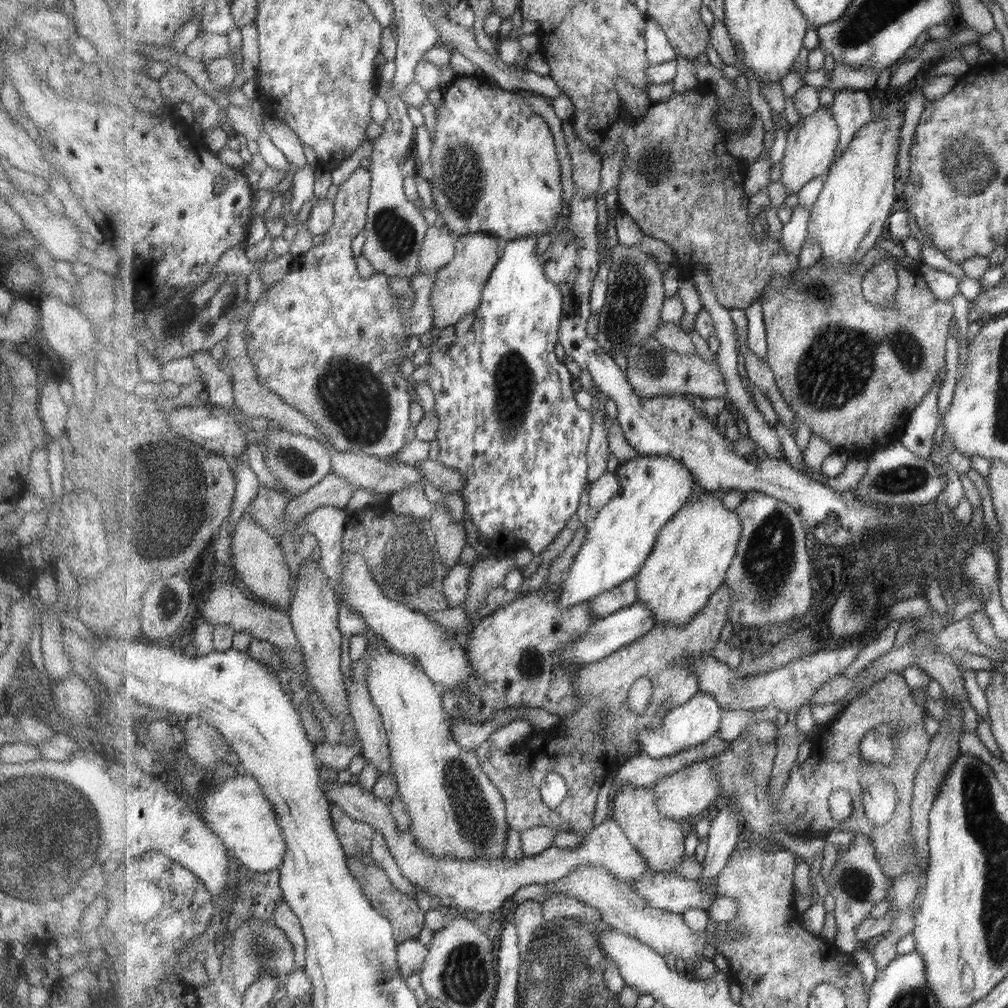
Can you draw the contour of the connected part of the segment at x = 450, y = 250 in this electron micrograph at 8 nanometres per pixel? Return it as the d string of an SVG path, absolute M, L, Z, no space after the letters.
M447 226L440 228L430 227L426 232L426 238L421 249L421 273L434 275L445 265L455 260L455 255L457 255L457 239L459 239L459 235L455 235Z

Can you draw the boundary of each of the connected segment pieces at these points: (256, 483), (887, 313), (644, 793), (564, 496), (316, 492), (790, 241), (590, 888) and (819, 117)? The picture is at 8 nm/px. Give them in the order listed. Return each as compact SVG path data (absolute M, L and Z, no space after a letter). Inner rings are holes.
M239 455L236 459L238 460L237 486L234 502L230 510L231 523L229 523L228 528L231 534L237 528L239 520L243 518L243 514L247 512L251 502L257 499L259 489L261 489L261 481L259 481L258 475L250 468L250 463L246 460L245 455Z
M879 247L872 248L863 256L863 260L859 264L847 266L847 268L839 268L833 266L829 260L819 260L817 264L809 266L807 270L797 270L794 274L781 276L775 274L771 276L771 282L767 284L765 292L763 292L763 316L766 323L768 354L766 360L774 373L776 384L783 394L788 406L801 418L805 424L811 426L815 435L825 438L827 442L831 442L836 449L847 451L851 448L863 448L869 457L878 449L889 445L900 439L904 434L905 425L909 421L909 416L915 408L921 405L921 402L932 392L932 389L938 382L942 374L942 369L947 366L947 344L951 344L951 336L955 336L955 308L947 303L947 300L941 300L935 296L935 292L931 290L931 285L927 284L922 276L917 276L913 269L899 267L900 286L893 304L885 304L885 306L875 306L873 302L867 300L863 290L861 290L861 282L863 276L867 274L875 264L892 258L891 253L887 254L885 249L879 250Z
M625 786L614 796L613 818L623 828L634 848L645 858L648 868L653 872L676 873L684 862L685 832L681 824L663 816L656 804L655 790L652 787Z
M537 236L508 241L503 256L487 281L481 306L475 311L475 320L468 332L462 337L457 337L449 345L437 346L437 342L434 342L429 346L431 354L428 365L431 367L431 371L426 384L431 387L434 394L434 410L439 416L437 439L440 444L440 456L438 462L463 476L465 485L463 485L461 493L465 507L471 514L471 520L475 522L479 532L489 538L493 553L500 556L515 554L524 548L531 549L536 555L545 552L555 542L555 538L561 534L561 530L567 526L571 516L577 512L581 494L590 482L588 480L589 458L587 453L592 435L593 415L587 408L583 408L583 404L579 404L579 388L575 388L575 376L555 354L555 348L559 343L559 325L562 324L563 309L565 309L565 296L563 296L561 288L544 272L538 244L539 237Z
M332 473L307 492L290 500L289 506L285 508L285 516L287 516L285 520L297 524L303 520L303 516L311 514L320 506L336 506L344 509L357 488L345 481L342 476Z
M798 204L793 211L791 220L782 226L780 240L789 256L799 256L803 250L803 244L808 239L809 221L811 210L807 210L803 204Z
M582 866L574 870L570 876L551 883L549 886L525 886L515 892L512 901L516 905L525 901L537 900L544 903L549 894L566 894L585 902L585 904L600 910L602 920L627 935L631 935L642 942L651 946L658 954L666 955L672 953L677 960L684 961L687 966L693 963L698 956L703 956L707 946L707 932L697 934L686 923L682 914L667 912L661 908L655 908L647 903L646 898L635 891L632 886L616 878L607 868L598 868L597 866Z
M823 105L815 114L802 117L800 122L789 130L785 156L780 162L782 175L779 179L787 194L798 193L815 178L825 177L830 172L837 155L840 135L840 129L833 119L830 108L831 106Z

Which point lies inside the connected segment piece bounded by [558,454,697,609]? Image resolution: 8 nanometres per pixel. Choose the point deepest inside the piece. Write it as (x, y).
(653, 488)

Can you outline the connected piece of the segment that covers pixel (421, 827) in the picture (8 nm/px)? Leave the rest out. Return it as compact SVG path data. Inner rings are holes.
M379 646L377 650L367 650L366 654L367 657L371 659L371 662L369 662L369 670L367 670L367 689L369 689L369 693L371 693L373 704L379 707L379 711L381 711L381 716L383 717L383 723L385 723L389 748L391 748L393 772L395 772L398 785L400 786L399 795L401 796L401 801L406 805L407 813L412 821L410 832L413 834L416 844L421 847L425 853L439 858L505 858L506 847L508 844L508 833L512 830L508 823L506 801L503 798L503 793L499 791L499 787L497 787L497 785L491 780L491 777L483 771L478 753L474 750L464 749L462 745L455 740L453 730L451 730L451 722L449 721L447 712L445 712L445 708L443 708L442 687L433 681L421 666L412 663L409 658L393 651L387 646Z

